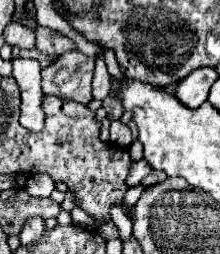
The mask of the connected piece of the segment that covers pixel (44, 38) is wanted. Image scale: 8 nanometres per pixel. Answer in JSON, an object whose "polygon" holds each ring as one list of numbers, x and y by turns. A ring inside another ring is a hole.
{"polygon":[[38,26,38,28,36,28,36,48,42,50,44,54,54,56,54,54,60,54,64,48,74,50,76,44,74,44,70,38,62,36,60,32,54,32,54,30,50,30,50,28]]}

